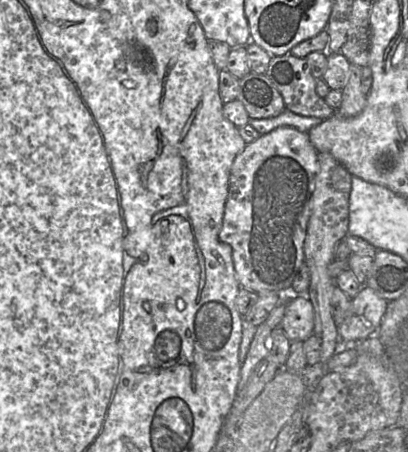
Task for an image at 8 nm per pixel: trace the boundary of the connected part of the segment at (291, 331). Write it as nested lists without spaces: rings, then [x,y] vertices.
[[[289,295],[281,329],[291,342],[304,342],[314,333],[314,309],[306,295]]]

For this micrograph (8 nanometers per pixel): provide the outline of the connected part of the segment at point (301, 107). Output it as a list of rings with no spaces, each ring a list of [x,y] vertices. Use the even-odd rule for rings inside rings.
[[[287,54],[272,57],[265,75],[282,96],[286,110],[323,121],[334,115],[334,109],[318,96],[316,80],[305,58]]]

